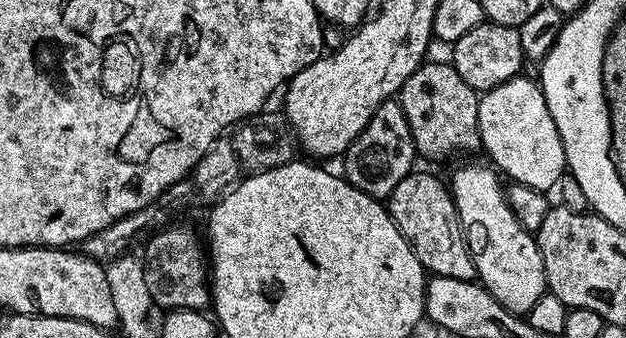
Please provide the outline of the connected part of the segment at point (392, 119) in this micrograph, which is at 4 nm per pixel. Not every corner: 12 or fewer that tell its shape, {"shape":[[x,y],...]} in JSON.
{"shape":[[388,99],[342,156],[343,178],[388,195],[418,159],[406,113]]}

